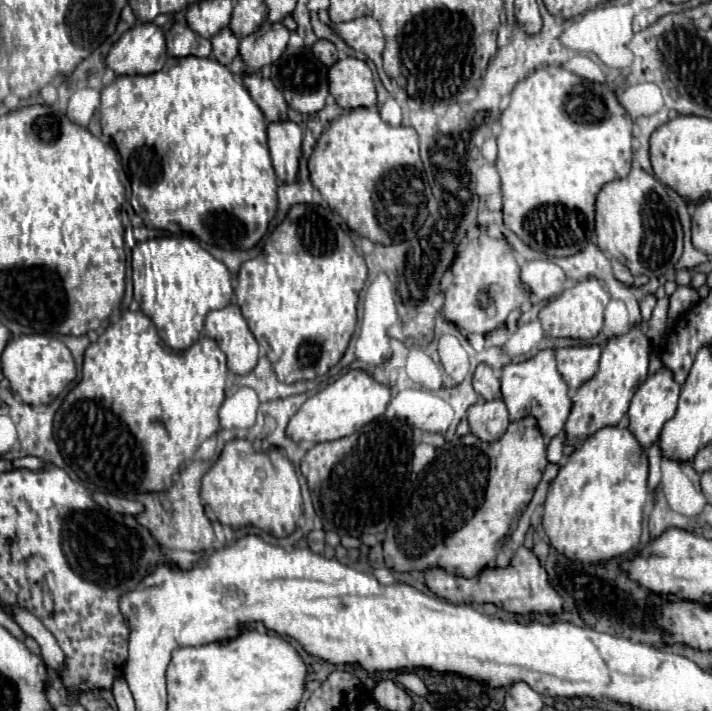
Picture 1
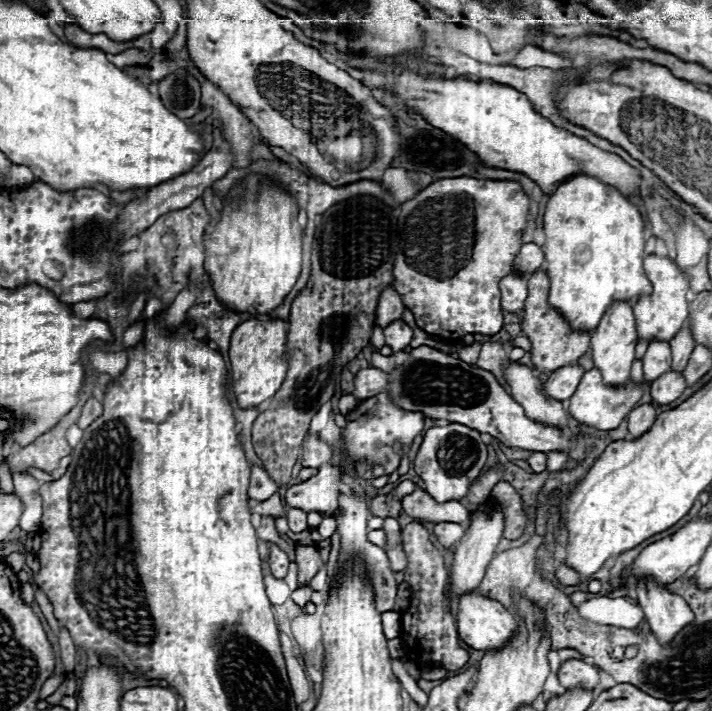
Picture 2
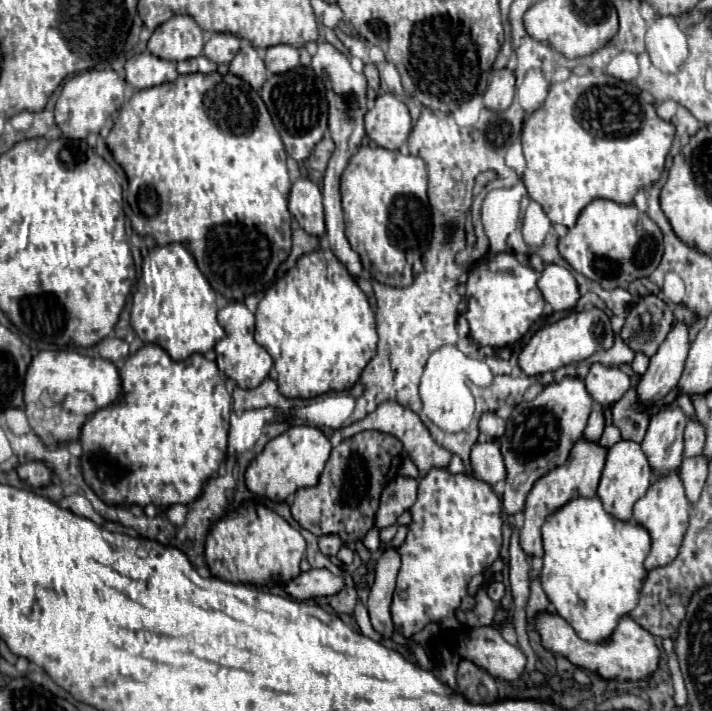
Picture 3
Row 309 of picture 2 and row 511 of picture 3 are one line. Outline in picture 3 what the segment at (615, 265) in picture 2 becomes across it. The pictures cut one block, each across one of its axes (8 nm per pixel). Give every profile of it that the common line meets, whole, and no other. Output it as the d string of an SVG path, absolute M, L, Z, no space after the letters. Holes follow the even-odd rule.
M578 496L546 518L542 538L544 566L540 580L556 612L568 620L582 640L606 640L618 620L638 604L646 576L644 558L650 552L648 530L634 518L618 520L608 514L598 496Z

